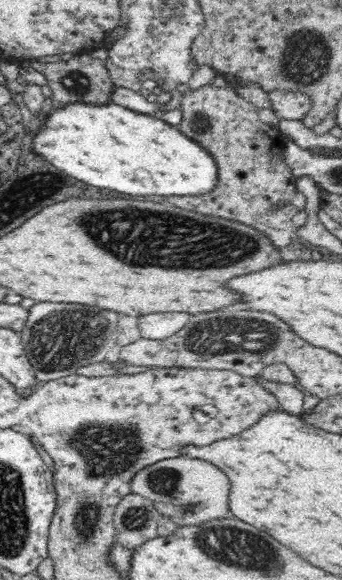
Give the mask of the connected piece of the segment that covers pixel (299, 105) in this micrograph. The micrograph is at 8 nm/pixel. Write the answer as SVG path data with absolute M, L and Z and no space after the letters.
M276 89L268 93L271 109L278 119L302 120L309 111L312 101L303 92Z

